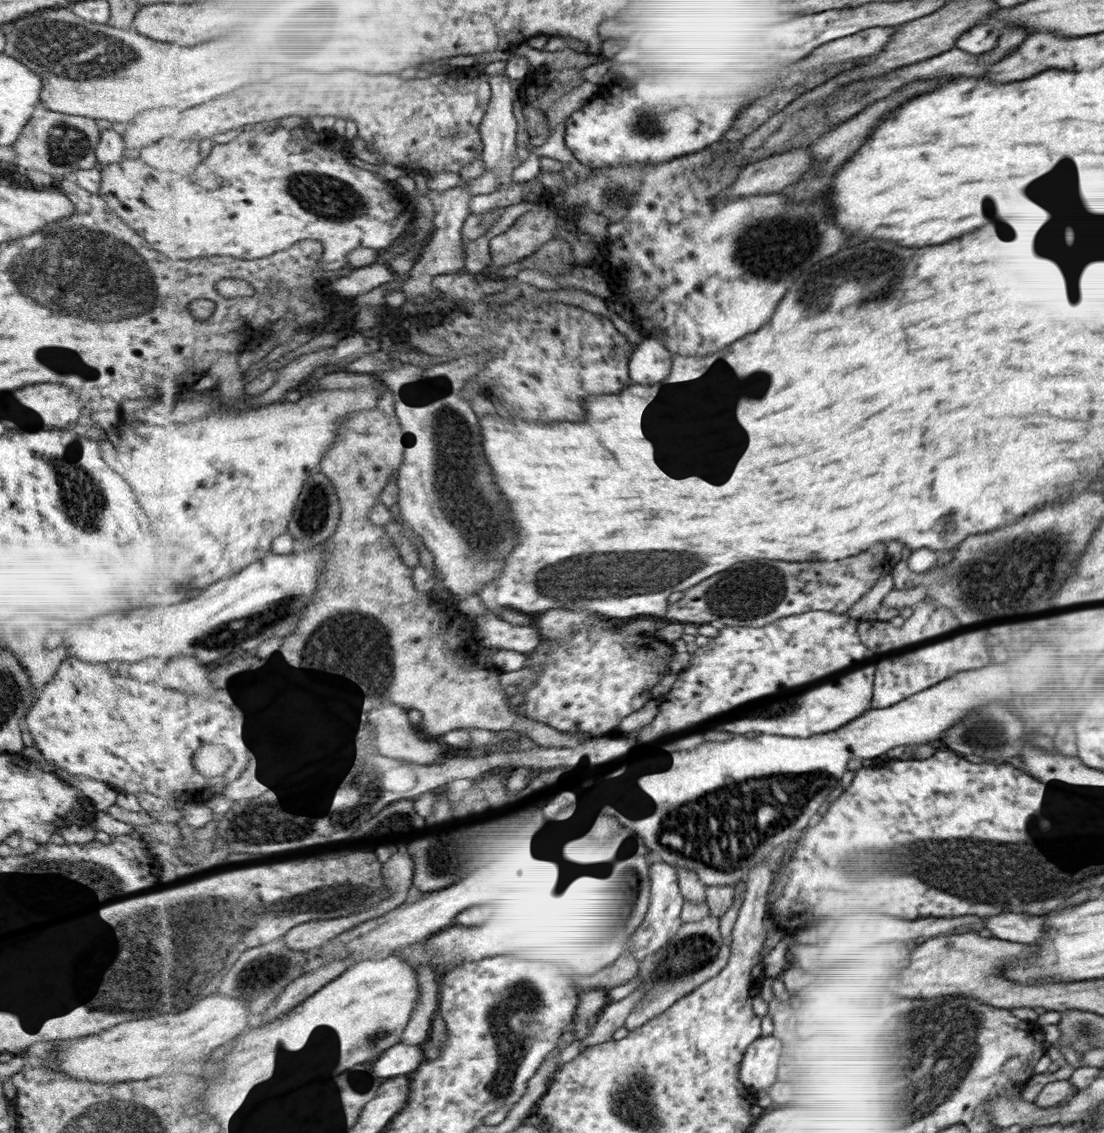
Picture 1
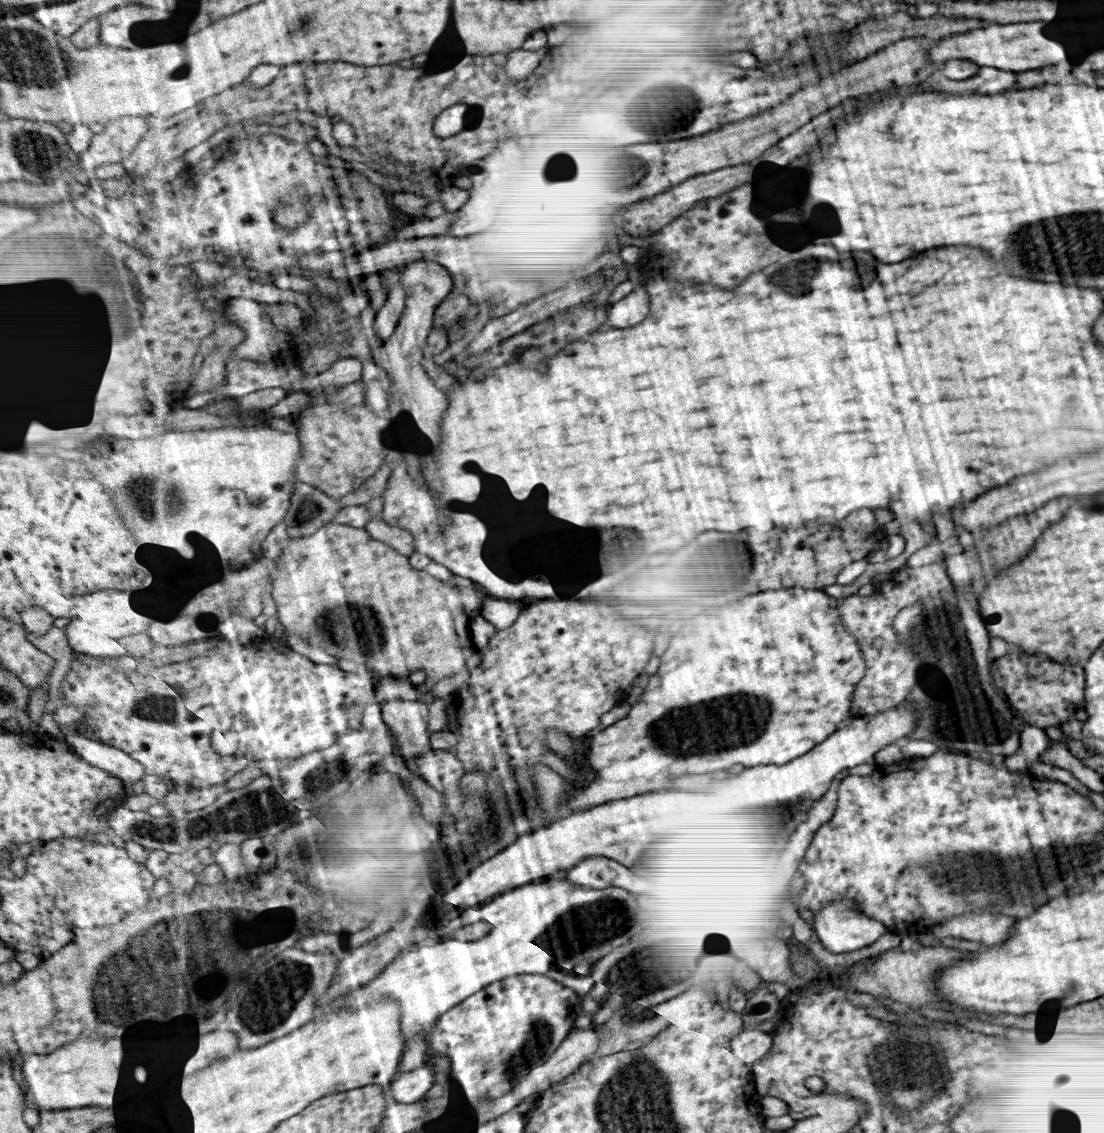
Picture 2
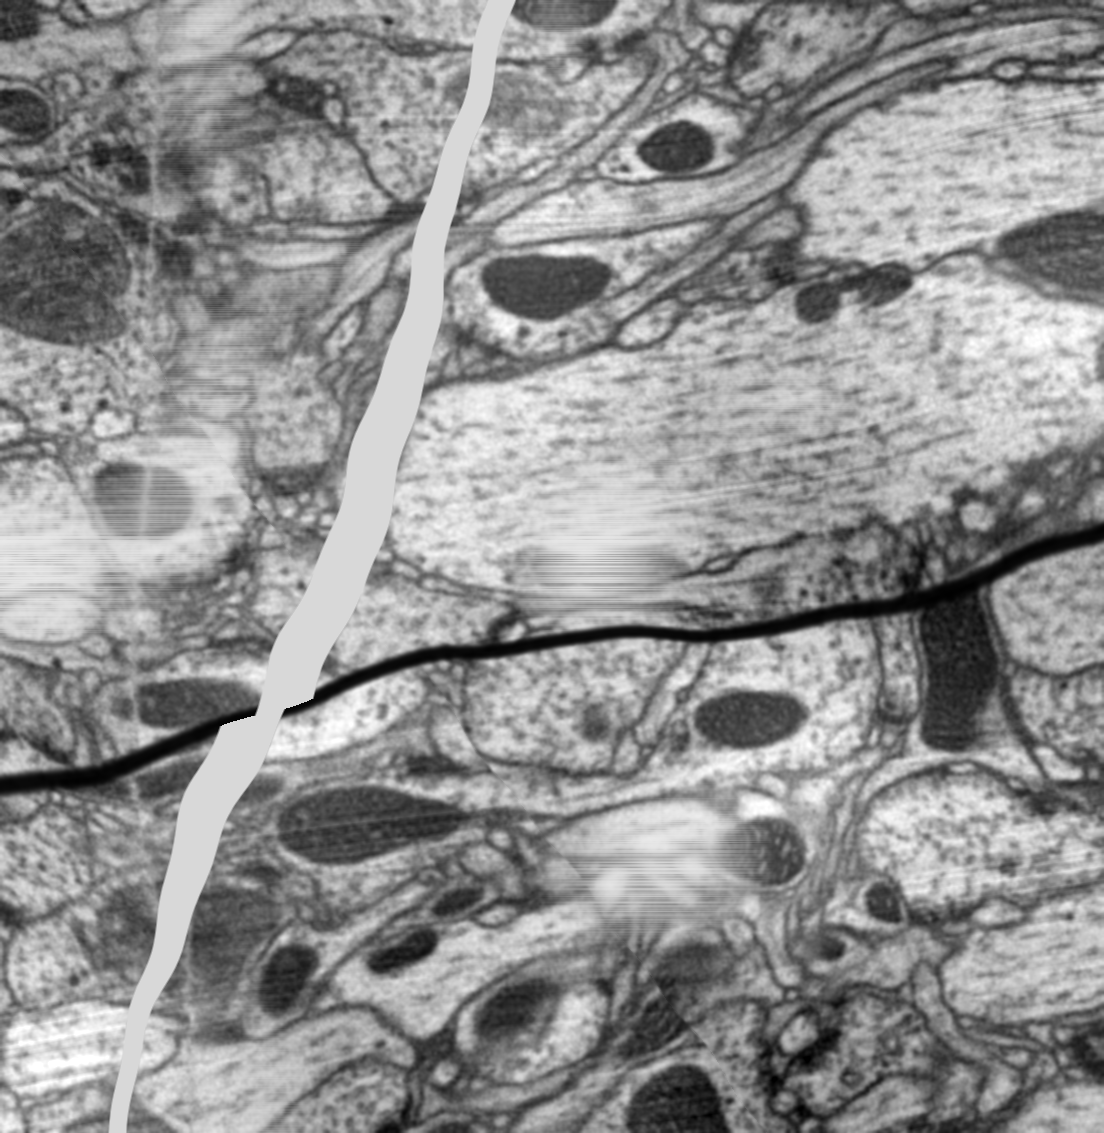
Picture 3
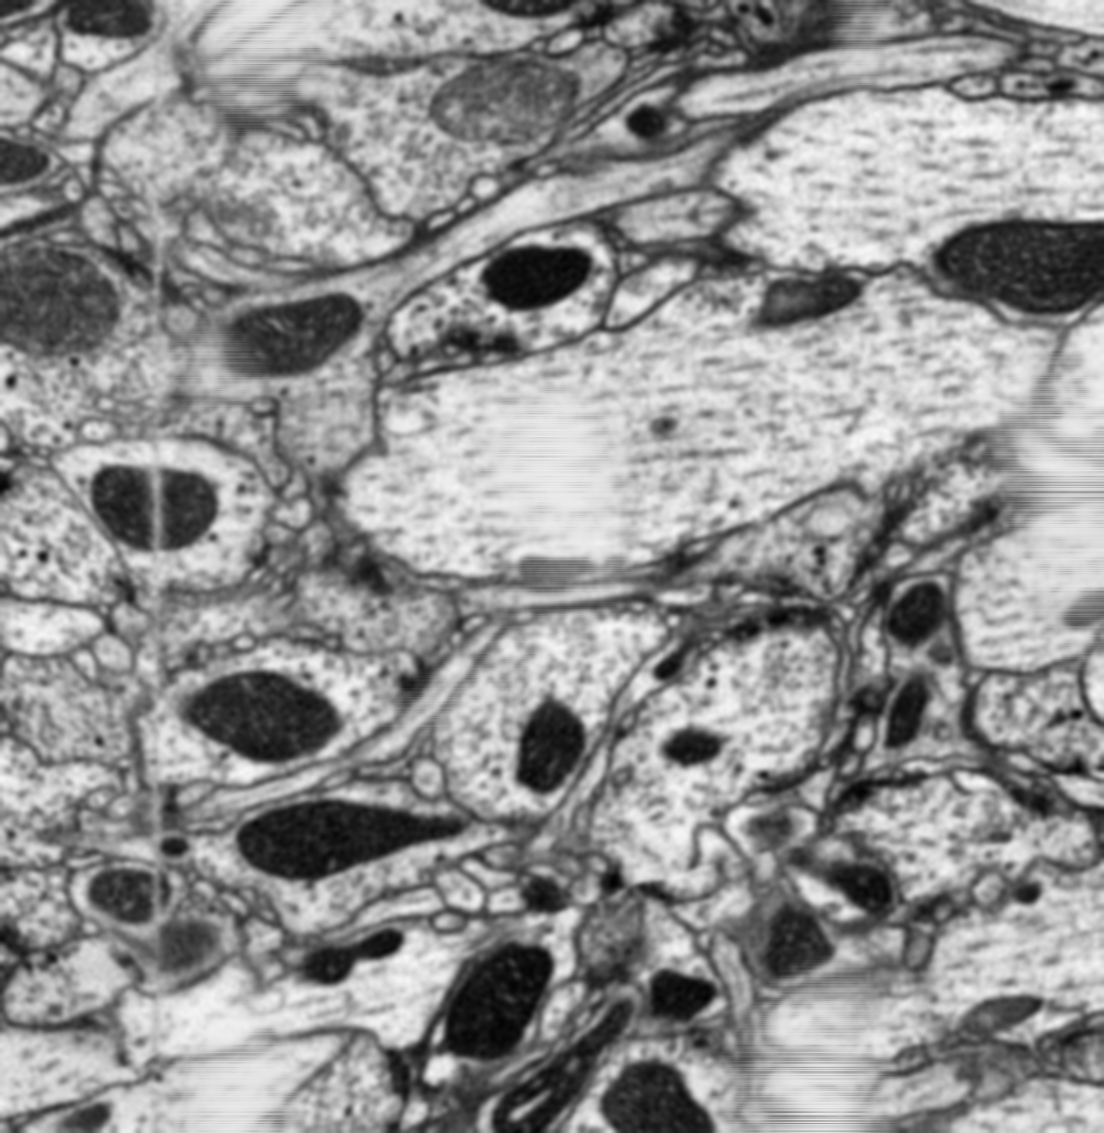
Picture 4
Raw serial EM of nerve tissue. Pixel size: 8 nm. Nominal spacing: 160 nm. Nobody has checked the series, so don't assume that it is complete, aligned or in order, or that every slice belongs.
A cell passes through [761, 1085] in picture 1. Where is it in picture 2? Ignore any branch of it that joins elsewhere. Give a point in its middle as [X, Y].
[750, 1048]

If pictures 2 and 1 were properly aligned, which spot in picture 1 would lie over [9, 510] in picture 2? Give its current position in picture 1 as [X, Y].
[11, 502]

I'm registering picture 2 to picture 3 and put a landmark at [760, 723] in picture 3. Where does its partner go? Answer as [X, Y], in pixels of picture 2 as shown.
[709, 734]

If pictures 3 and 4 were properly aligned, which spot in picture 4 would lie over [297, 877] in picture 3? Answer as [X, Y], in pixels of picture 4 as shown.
[264, 894]

